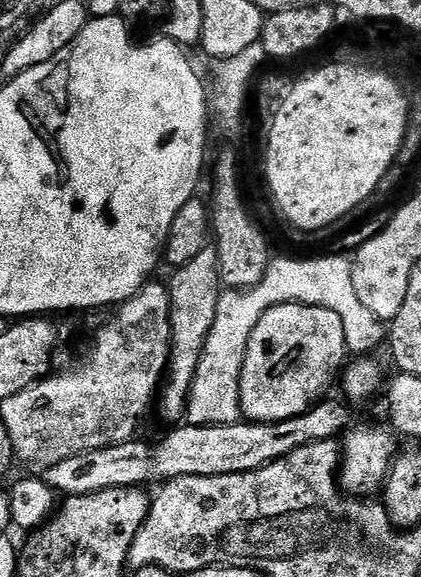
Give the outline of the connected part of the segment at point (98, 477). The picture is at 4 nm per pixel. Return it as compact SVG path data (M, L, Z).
M323 399L296 418L288 418L275 424L239 422L212 426L187 423L186 428L176 429L151 448L141 438L135 438L123 444L66 458L64 462L56 462L56 466L45 469L44 479L46 485L54 489L55 493L67 497L83 496L109 488L146 486L149 485L149 480L165 482L181 476L223 476L260 470L292 454L292 450L300 450L300 446L343 435L347 427L347 405L341 399L330 399Z

